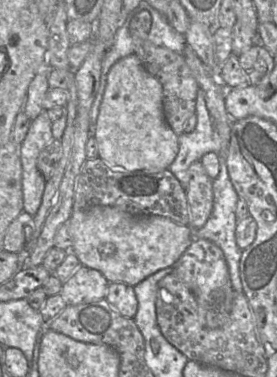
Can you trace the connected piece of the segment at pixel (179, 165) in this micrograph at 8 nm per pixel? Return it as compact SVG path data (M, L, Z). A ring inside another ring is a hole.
M203 90L197 91L196 97L197 124L194 131L178 136L179 151L168 170L178 179L186 191L189 185L189 167L195 161L201 161L203 155L218 152L221 149L221 138L215 129Z

